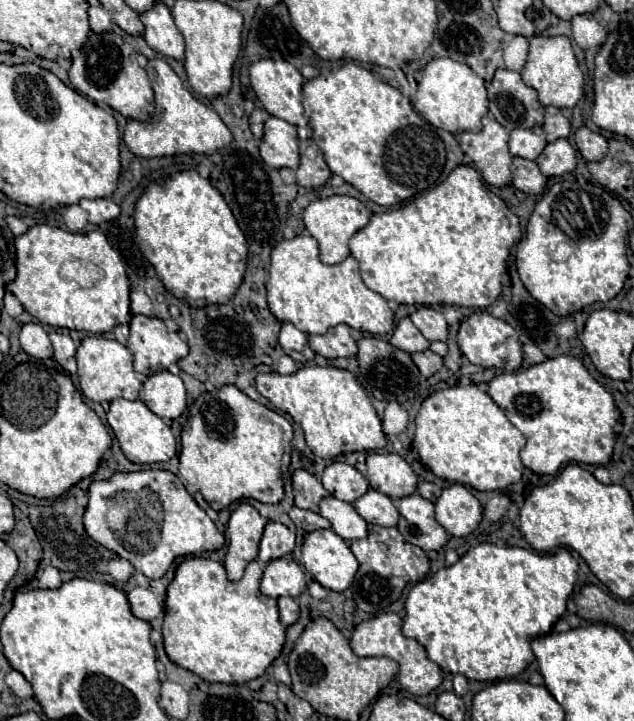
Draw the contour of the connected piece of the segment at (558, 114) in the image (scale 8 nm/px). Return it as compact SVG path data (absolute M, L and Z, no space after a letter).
M544 107L544 125L542 127L544 127L544 133L550 143L560 137L570 135L570 121L562 115L562 111L558 107Z

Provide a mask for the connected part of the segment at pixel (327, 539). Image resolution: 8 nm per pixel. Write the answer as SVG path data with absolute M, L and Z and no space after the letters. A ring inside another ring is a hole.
M332 529L306 535L302 543L302 563L314 579L330 591L348 589L358 571L358 561L348 543Z

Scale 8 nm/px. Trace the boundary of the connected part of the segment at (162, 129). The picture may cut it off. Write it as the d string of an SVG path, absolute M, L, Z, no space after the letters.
M150 59L146 65L146 73L150 77L152 89L156 93L156 111L152 115L150 121L142 123L142 121L134 121L130 119L126 129L124 129L124 143L126 147L140 157L164 157L164 155L176 155L176 153L200 153L200 155L208 155L214 153L220 147L226 147L232 141L232 133L230 129L222 123L222 119L218 117L216 111L212 111L210 107L206 107L202 101L198 101L180 81L180 77L174 73L174 69L164 61L164 59Z

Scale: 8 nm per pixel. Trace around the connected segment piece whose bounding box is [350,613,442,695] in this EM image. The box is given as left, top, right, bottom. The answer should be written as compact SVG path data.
M382 613L378 617L358 623L352 633L350 645L352 645L352 651L360 657L384 655L384 657L394 659L400 665L398 681L412 695L428 695L442 683L442 669L434 661L428 659L426 649L416 639L408 639L402 635L402 619L396 613Z

